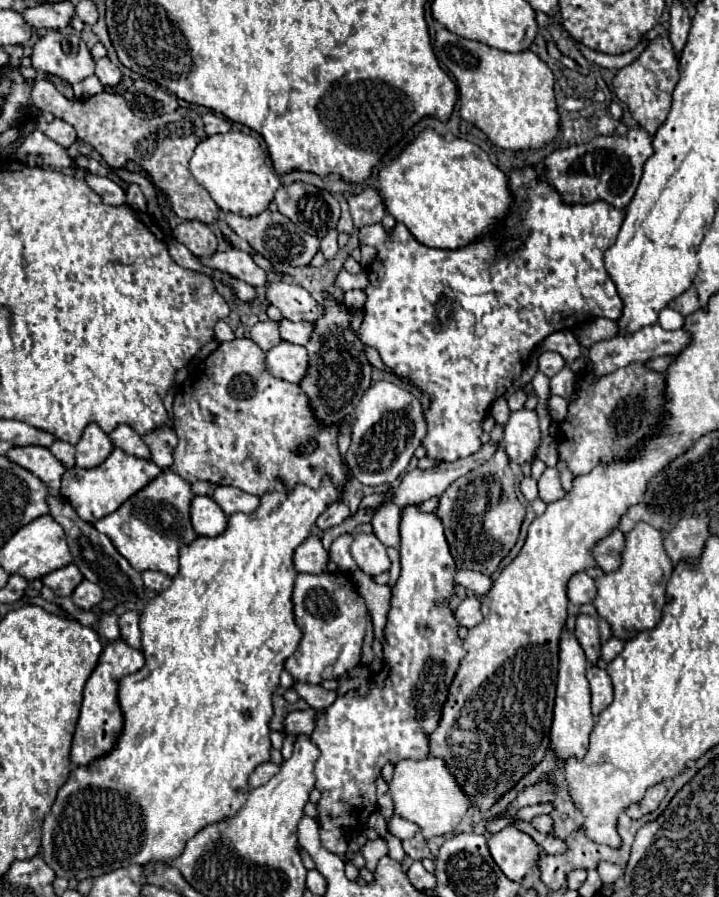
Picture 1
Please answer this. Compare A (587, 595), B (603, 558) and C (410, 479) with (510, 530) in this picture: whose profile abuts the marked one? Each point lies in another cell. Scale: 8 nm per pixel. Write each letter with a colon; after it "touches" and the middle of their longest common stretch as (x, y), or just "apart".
A: apart
B: apart
C: touches (469, 472)

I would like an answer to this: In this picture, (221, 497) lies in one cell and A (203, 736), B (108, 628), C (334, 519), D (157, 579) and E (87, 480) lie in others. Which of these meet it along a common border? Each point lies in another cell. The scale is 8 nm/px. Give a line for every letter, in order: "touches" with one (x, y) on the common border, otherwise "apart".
A: touches (247, 512)
B: apart
C: apart
D: apart
E: apart

